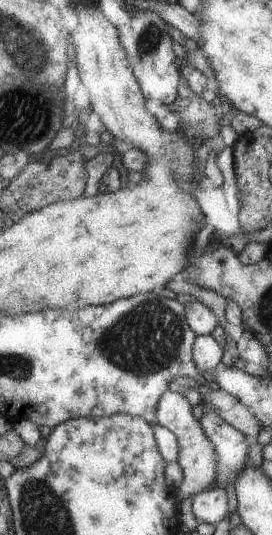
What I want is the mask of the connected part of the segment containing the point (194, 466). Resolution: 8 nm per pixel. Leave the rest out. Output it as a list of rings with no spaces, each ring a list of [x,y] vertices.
[[[168,391],[160,405],[158,406],[158,421],[162,426],[168,427],[180,438],[182,451],[180,455],[180,463],[185,469],[186,479],[179,487],[177,494],[180,495],[180,501],[195,498],[203,491],[213,488],[218,483],[218,455],[216,455],[216,445],[214,441],[208,437],[204,422],[196,419],[194,415],[194,405],[188,401],[184,393]]]

